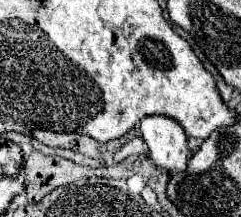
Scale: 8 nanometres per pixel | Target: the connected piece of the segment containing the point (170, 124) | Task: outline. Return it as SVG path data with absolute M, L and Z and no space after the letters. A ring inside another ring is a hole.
M145 117L139 125L141 137L149 147L149 159L167 173L185 171L189 159L187 135L171 117Z

